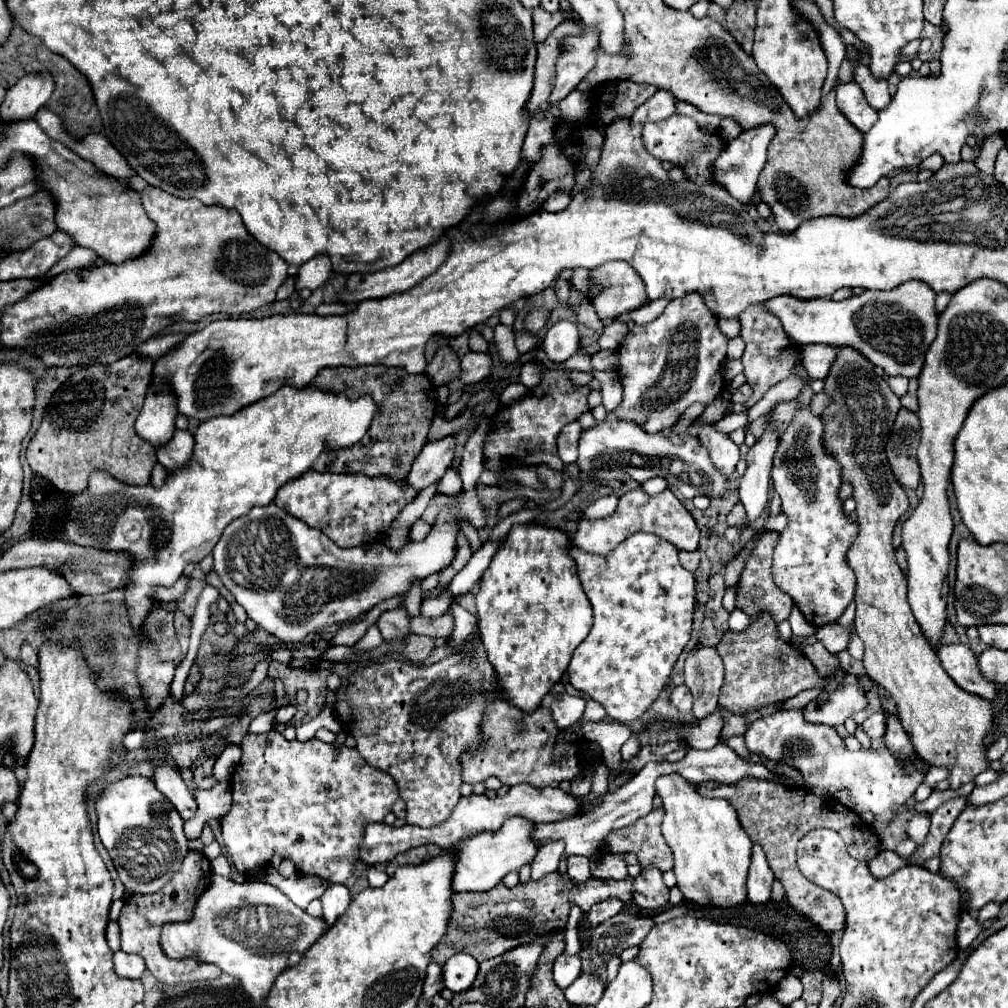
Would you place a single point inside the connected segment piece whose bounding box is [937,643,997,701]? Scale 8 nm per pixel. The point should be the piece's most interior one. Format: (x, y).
(958, 660)

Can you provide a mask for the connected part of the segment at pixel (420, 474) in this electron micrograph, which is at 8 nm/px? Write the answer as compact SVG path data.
M447 435L437 441L427 441L419 453L419 459L413 461L407 481L417 489L425 489L433 481L445 475L445 469L451 465L455 455L455 437Z

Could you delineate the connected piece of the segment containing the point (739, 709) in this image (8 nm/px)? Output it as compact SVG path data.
M757 613L745 631L723 631L717 651L725 663L725 681L719 691L719 707L733 715L747 715L771 703L779 703L795 697L797 693L813 687L839 689L845 683L845 671L839 667L833 675L821 677L815 665L799 653L791 643L783 641L777 633L777 623L769 613Z

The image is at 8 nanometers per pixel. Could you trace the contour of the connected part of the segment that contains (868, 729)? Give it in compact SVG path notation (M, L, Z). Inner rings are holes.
M881 709L881 711L877 711L877 713L873 713L869 719L865 719L863 723L861 723L861 729L871 737L871 739L881 739L883 737L883 721L885 721L885 711Z

